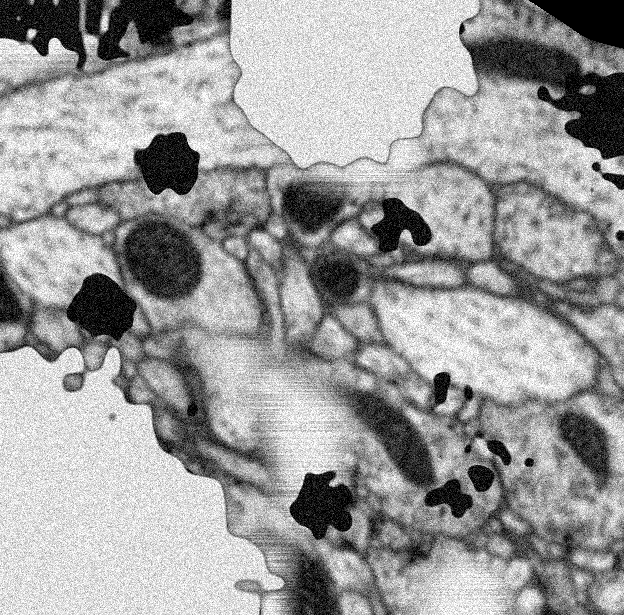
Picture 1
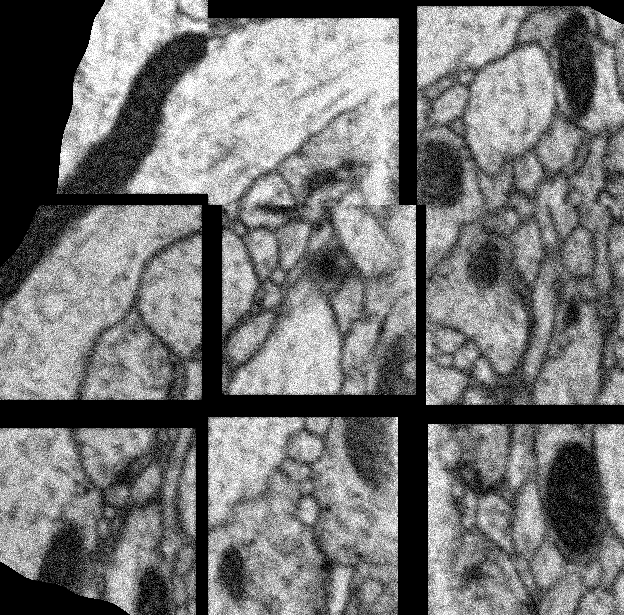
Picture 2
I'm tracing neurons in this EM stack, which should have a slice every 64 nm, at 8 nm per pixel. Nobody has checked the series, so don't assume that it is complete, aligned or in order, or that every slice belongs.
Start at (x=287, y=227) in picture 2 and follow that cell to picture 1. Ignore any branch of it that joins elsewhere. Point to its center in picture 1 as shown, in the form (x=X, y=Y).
(x=349, y=236)

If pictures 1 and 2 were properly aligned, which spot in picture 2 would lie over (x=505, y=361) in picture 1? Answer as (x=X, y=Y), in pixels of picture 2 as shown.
(x=235, y=468)

